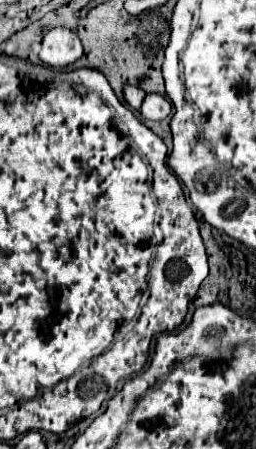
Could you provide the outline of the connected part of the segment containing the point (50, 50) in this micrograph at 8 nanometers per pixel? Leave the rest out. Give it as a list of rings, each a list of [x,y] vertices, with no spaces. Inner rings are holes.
[[[63,27],[51,29],[43,37],[41,45],[43,45],[43,49],[39,53],[39,59],[53,69],[65,69],[67,65],[73,65],[83,55],[79,37]]]

